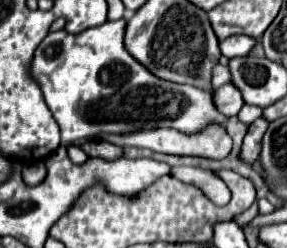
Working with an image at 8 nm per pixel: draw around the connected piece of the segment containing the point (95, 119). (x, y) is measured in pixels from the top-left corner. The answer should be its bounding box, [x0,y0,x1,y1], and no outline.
[31,18,227,148]

